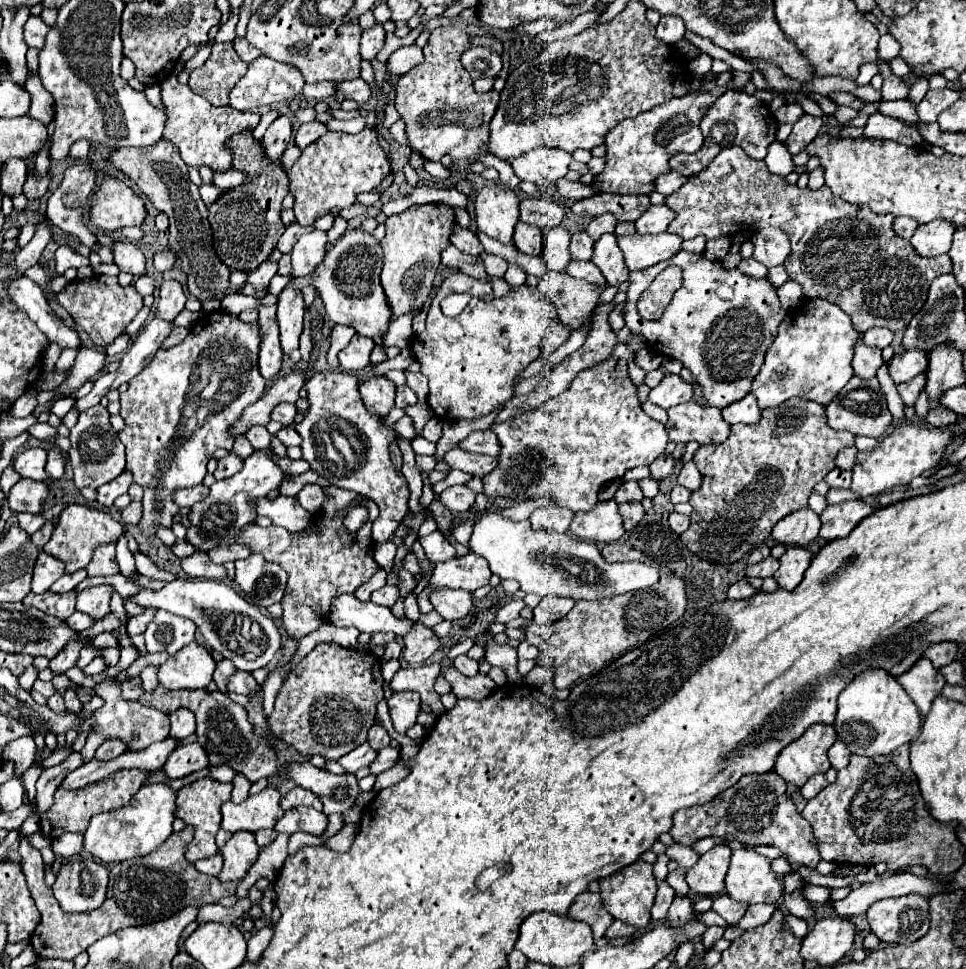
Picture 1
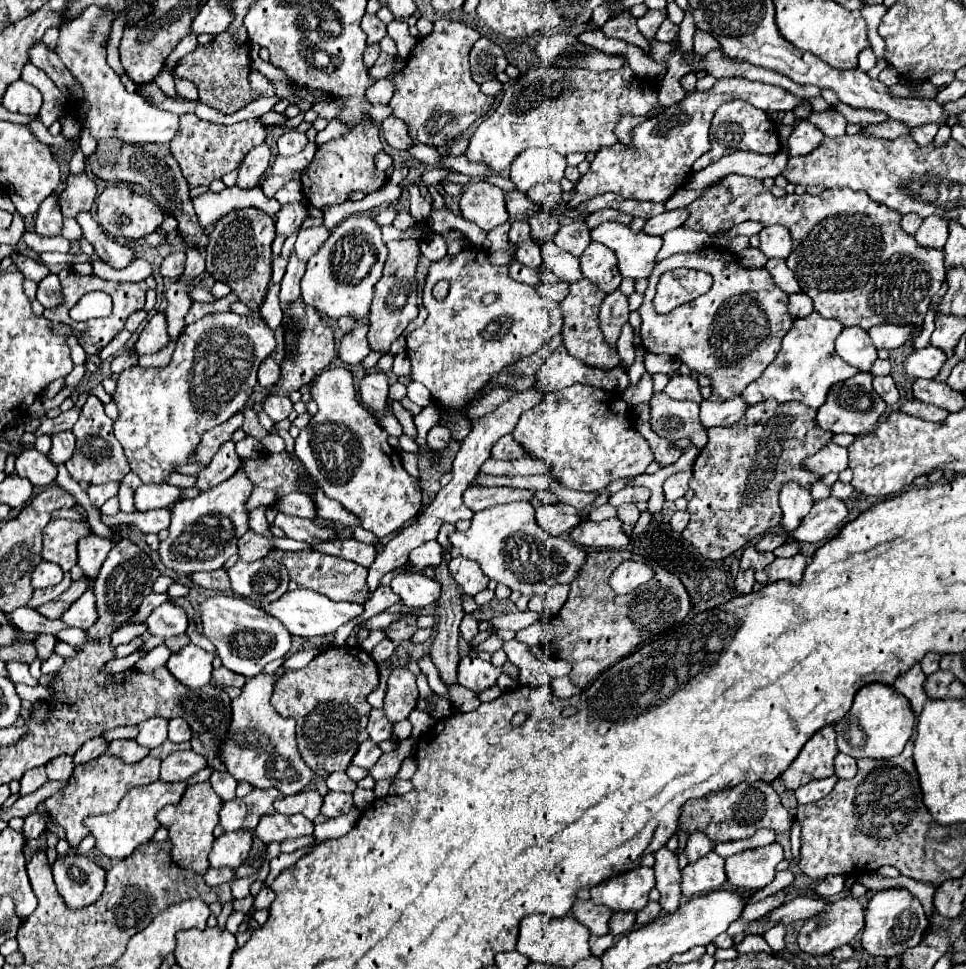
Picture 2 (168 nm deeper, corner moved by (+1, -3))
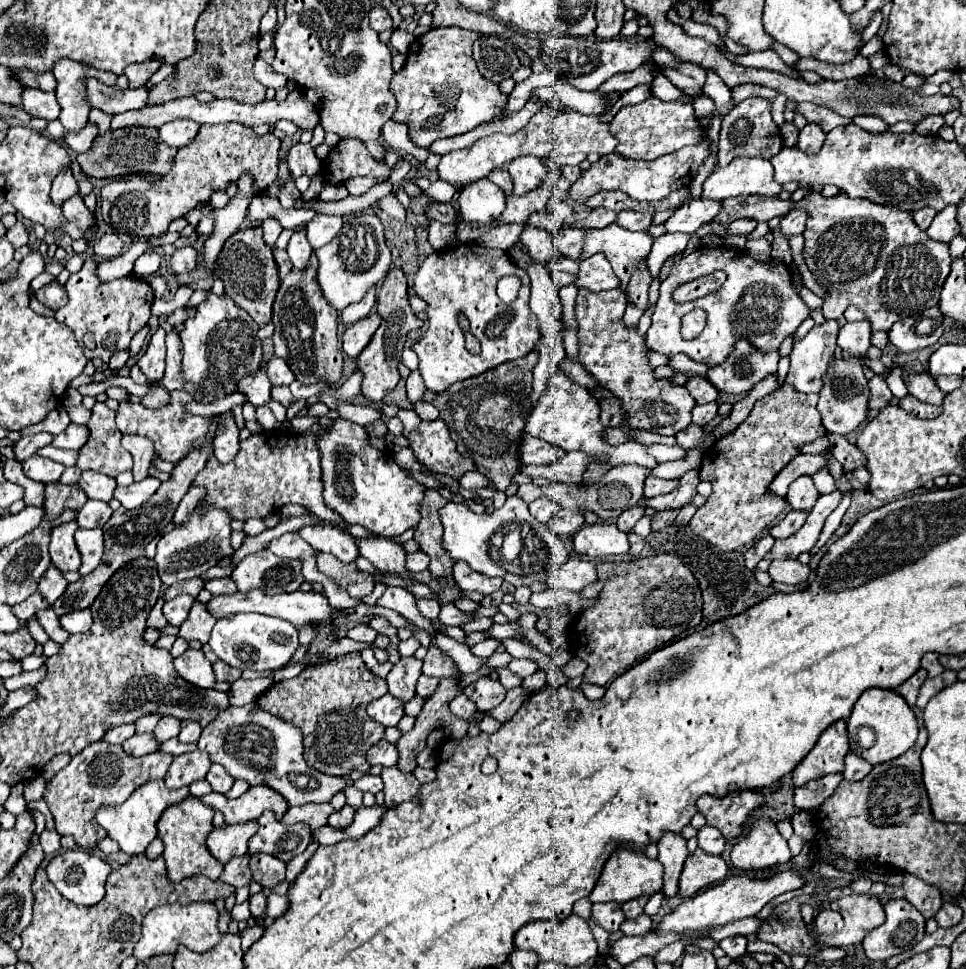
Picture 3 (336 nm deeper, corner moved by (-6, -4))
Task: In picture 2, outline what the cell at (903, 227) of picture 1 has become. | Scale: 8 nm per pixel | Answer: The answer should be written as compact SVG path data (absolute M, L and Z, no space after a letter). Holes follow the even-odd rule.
M909 213L909 215L903 215L903 219L901 219L901 227L903 227L903 231L905 233L909 233L909 235L915 235L917 233L917 229L919 229L919 225L921 225L921 217L919 215L915 215L915 213Z

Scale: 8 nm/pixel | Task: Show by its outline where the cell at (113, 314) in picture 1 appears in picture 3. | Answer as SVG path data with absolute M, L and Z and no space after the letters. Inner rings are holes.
M86 258L80 272L70 274L64 288L68 292L70 302L64 308L56 310L56 320L60 324L66 324L68 328L72 328L78 342L82 342L82 336L86 332L94 334L94 338L96 338L94 350L88 350L82 344L82 350L88 360L102 358L102 362L106 364L114 352L130 346L134 332L140 330L150 318L150 306L154 300L150 284L144 280L138 280L134 276L124 276L124 278L112 280L112 282L100 282L96 278L96 262L92 258Z

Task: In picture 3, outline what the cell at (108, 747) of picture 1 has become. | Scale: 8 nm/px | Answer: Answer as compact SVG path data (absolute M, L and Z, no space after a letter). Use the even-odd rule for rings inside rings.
M134 734L132 738L128 738L122 744L122 748L130 756L146 756L150 752L156 752L160 748L160 744L152 738L152 734Z

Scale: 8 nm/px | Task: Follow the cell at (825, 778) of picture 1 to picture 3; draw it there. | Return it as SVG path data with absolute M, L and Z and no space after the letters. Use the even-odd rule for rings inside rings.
M828 774L814 782L808 782L794 790L794 804L800 810L812 810L820 806L826 798L830 798L836 786L842 782L842 774Z

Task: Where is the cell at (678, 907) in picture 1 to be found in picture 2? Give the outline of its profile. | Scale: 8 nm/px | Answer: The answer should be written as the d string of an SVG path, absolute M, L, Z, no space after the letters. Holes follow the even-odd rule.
M667 847L655 851L655 877L657 877L657 889L661 893L659 905L663 911L675 911L679 907L681 899L681 875L677 867L677 855L669 851Z

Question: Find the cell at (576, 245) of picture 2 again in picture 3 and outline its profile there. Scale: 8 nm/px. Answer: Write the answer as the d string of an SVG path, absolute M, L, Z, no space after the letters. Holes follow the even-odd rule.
M564 224L554 234L554 244L556 244L556 248L560 248L560 254L564 254L572 260L578 260L584 250L584 236L586 236L586 230L570 228L568 224Z

